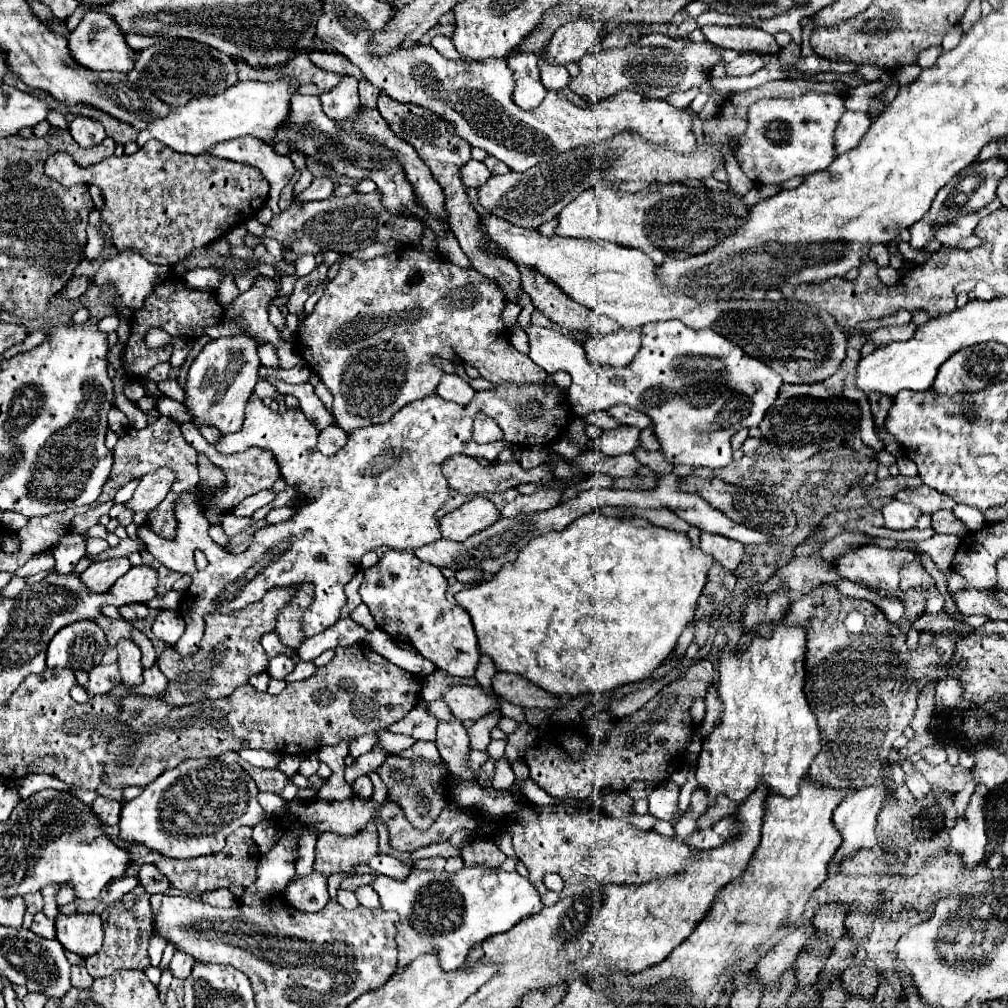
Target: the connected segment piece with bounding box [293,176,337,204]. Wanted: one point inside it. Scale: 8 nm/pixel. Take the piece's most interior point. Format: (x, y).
(321, 188)

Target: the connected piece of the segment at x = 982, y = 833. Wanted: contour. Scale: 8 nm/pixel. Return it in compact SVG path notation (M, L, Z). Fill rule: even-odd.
M979 784L971 796L971 802L963 816L955 820L951 828L951 852L957 852L963 858L965 866L975 866L985 858L987 830L985 830L985 796L989 794L987 786Z

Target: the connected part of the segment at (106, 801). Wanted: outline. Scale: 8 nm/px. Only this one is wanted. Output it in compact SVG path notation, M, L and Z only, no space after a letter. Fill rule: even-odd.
M97 796L97 800L91 804L93 810L101 816L105 826L117 826L119 818L121 818L121 808L123 804L113 800L113 798L105 798L105 796Z

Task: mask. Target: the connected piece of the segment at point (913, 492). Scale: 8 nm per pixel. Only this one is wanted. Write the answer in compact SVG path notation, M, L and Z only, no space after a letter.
M921 484L919 488L911 488L911 490L901 490L897 494L897 500L903 500L903 502L909 502L913 506L917 506L921 512L925 514L933 514L937 510L953 510L955 508L955 500L951 500L949 496L937 492L937 490L931 490L929 486Z

